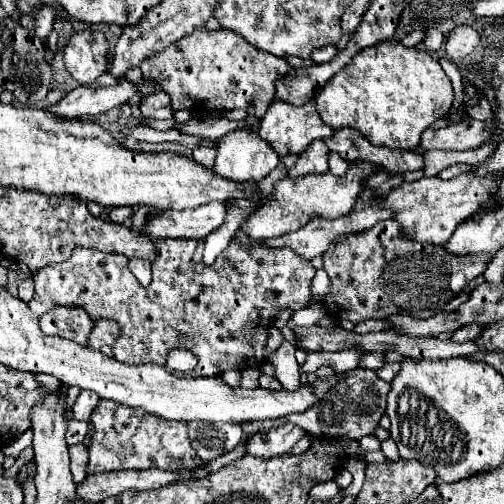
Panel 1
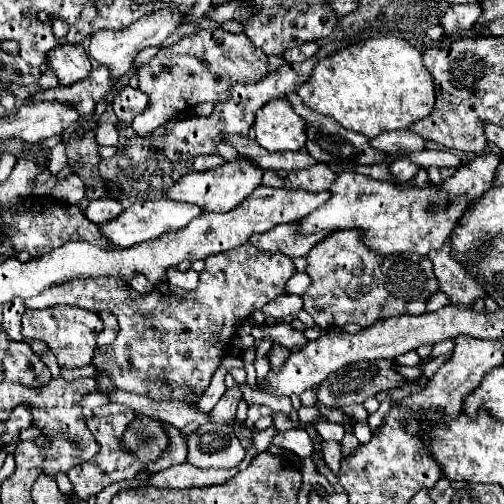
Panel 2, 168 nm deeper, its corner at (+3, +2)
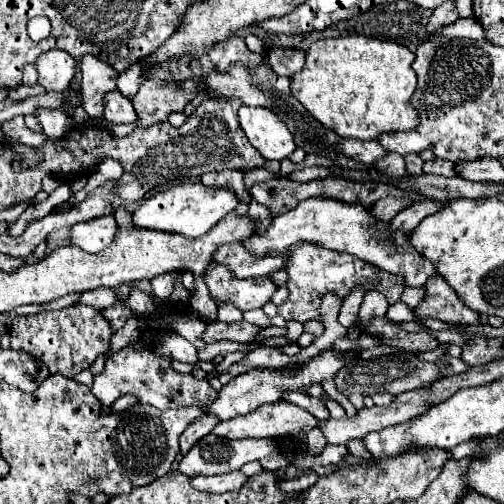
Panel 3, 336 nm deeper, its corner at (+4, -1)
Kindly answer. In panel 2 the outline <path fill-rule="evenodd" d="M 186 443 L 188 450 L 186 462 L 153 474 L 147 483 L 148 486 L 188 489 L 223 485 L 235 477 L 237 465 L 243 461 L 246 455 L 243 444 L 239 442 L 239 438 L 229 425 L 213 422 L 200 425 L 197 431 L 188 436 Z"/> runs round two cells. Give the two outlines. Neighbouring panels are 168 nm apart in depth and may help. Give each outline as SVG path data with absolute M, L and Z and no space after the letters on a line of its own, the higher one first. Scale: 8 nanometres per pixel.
M213 422L200 425L188 436L187 460L199 469L237 469L246 451L229 425Z
M189 462L179 463L158 471L148 481L148 486L159 488L188 489L223 485L235 477L237 469L199 469Z

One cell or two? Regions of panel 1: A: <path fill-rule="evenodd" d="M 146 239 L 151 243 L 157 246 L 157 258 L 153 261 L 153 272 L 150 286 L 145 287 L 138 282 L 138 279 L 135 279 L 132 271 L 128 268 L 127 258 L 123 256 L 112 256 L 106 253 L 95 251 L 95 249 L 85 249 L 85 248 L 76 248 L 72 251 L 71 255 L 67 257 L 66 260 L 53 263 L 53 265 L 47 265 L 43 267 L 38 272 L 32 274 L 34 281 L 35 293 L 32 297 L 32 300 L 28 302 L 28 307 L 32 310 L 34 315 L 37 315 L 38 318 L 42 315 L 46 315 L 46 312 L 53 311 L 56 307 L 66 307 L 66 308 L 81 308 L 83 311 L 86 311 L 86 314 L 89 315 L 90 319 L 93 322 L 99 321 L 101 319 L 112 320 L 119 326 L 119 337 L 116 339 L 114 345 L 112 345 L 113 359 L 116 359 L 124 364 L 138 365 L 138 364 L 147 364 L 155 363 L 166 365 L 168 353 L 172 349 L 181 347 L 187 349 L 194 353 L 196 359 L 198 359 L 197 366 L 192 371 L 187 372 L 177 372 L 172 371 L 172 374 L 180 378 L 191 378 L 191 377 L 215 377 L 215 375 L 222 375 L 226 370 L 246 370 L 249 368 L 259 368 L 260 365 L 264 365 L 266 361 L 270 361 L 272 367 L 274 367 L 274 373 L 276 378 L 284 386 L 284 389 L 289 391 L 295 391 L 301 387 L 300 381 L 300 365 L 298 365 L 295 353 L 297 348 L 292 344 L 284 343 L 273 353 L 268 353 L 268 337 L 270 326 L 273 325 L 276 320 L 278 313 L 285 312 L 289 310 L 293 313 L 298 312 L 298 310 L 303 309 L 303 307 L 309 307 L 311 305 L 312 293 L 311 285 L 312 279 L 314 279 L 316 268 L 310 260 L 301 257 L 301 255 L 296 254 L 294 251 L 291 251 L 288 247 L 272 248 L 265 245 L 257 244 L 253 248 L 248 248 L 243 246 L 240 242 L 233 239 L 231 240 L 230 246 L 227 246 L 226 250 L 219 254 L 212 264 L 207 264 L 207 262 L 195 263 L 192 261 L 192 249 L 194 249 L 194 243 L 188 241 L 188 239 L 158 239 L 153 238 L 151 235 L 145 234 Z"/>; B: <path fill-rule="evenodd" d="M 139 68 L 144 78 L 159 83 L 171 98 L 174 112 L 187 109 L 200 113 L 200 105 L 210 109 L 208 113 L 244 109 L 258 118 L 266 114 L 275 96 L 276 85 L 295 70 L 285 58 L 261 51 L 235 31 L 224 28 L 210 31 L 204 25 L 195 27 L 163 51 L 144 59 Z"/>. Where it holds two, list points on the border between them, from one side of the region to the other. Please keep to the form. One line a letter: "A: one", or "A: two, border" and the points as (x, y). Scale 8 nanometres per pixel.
A: one
B: one

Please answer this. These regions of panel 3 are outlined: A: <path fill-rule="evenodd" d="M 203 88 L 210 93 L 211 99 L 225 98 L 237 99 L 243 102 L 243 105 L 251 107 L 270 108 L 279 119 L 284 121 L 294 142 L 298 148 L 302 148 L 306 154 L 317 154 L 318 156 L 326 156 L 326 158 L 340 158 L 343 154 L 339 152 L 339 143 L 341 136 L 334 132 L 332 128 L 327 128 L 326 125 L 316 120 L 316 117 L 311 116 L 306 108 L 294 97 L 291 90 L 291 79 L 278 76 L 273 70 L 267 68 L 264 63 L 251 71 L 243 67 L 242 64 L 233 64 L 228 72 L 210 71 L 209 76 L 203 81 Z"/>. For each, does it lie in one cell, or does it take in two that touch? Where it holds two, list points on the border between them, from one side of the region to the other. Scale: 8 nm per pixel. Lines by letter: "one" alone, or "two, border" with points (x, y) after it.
A: one

